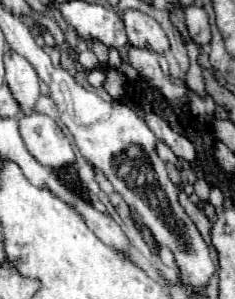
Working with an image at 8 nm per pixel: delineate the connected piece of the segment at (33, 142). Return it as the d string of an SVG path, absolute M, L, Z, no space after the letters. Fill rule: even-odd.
M43 113L19 117L19 133L29 153L47 167L65 167L75 161L73 147L59 125Z

